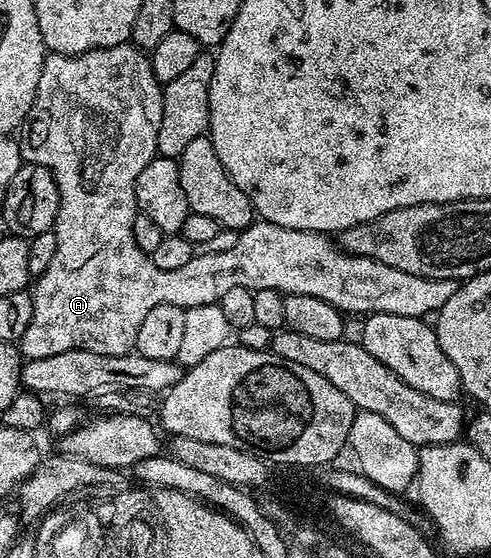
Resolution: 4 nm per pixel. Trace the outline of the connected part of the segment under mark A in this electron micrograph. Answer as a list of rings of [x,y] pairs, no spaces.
[[[118,44],[108,48],[94,48],[80,56],[66,56],[52,52],[44,55],[41,78],[37,82],[37,94],[33,106],[29,110],[25,123],[22,125],[23,137],[18,137],[20,157],[26,163],[45,166],[53,174],[59,191],[59,209],[53,229],[57,238],[57,254],[53,254],[53,262],[49,262],[49,270],[45,270],[43,276],[38,277],[33,284],[33,319],[29,321],[29,330],[25,330],[23,337],[17,341],[17,347],[27,360],[33,358],[49,358],[49,354],[65,354],[65,350],[89,350],[93,354],[109,354],[110,356],[125,356],[134,349],[137,342],[137,330],[141,330],[141,321],[149,315],[153,306],[168,304],[169,306],[181,306],[184,310],[216,303],[225,290],[233,290],[233,286],[245,286],[249,289],[264,288],[265,290],[277,290],[286,295],[313,294],[313,298],[321,298],[329,302],[334,308],[344,314],[350,312],[384,312],[385,314],[401,314],[402,316],[423,317],[429,314],[429,310],[439,310],[453,298],[455,291],[459,289],[460,281],[438,280],[437,278],[421,278],[417,274],[405,274],[405,270],[397,270],[380,260],[374,260],[368,256],[354,256],[352,252],[344,252],[338,243],[335,244],[330,235],[321,232],[306,232],[305,230],[293,230],[285,226],[277,226],[268,220],[256,219],[248,228],[243,229],[234,237],[235,244],[228,246],[224,252],[211,252],[215,250],[200,251],[186,266],[180,266],[177,270],[157,270],[153,266],[150,255],[137,246],[137,238],[133,238],[133,218],[137,214],[135,206],[135,187],[137,186],[137,174],[149,166],[149,162],[157,155],[157,130],[161,130],[161,106],[163,105],[163,89],[157,82],[157,78],[151,69],[151,57],[142,48],[136,48],[134,44]]]

